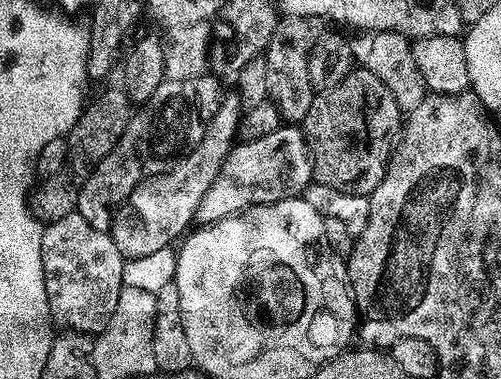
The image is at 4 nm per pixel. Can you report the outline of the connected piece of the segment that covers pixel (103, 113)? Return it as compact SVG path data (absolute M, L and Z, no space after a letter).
M120 86L105 90L90 105L88 102L82 108L81 118L67 134L69 150L63 163L63 171L44 178L28 196L29 209L38 221L58 221L76 210L83 183L95 171L97 164L117 146L123 131L130 125L134 112L133 102Z

